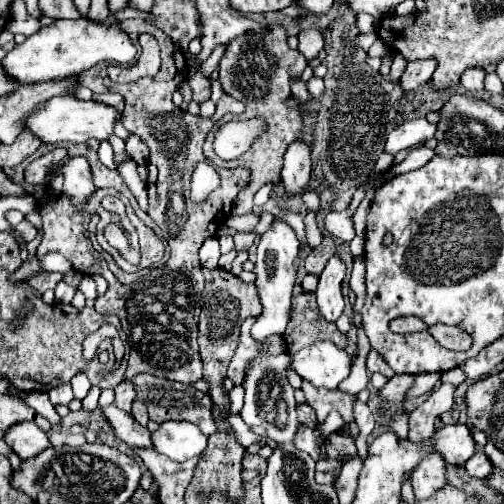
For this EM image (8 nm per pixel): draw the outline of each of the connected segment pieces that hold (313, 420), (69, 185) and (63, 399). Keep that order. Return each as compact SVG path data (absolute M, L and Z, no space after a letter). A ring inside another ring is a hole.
M299 403L297 405L297 415L299 415L299 423L303 423L305 427L317 427L317 417L313 413L313 407L309 403Z
M73 157L65 161L63 173L65 173L63 193L67 193L75 205L81 205L95 191L95 185L91 183L89 163L85 161L85 157Z
M70 383L57 385L48 391L48 396L54 406L68 405L69 402L74 398Z

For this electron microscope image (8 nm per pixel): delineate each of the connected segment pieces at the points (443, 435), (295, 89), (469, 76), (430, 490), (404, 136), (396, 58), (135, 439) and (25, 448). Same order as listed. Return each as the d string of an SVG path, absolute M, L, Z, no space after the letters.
M445 425L435 431L433 435L433 447L435 451L453 465L463 465L469 457L475 455L475 441L473 431L469 425Z
M293 77L293 81L291 81L291 95L299 103L309 103L313 99L313 97L309 97L307 85L301 81L301 77Z
M467 69L461 75L461 85L469 93L481 93L481 89L483 89L483 77L485 77L485 71L483 69Z
M427 453L413 471L413 491L417 499L429 499L445 483L445 461L437 453Z
M425 117L413 119L413 121L405 121L403 125L399 125L385 143L385 151L387 153L397 153L401 149L409 149L415 145L423 145L427 139L433 139L437 131L437 125L429 123Z
M395 53L393 55L393 63L391 63L391 79L393 81L399 81L399 77L405 71L405 65L407 65L407 61L401 57L401 53Z
M109 405L103 409L105 417L109 419L113 433L123 439L127 445L131 447L139 447L139 449L153 449L153 443L149 441L151 433L147 427L139 425L137 421L133 421L131 413L125 413L121 409L117 409L115 405Z
M33 421L13 425L13 429L7 431L5 441L21 457L21 461L29 461L29 457L35 457L41 453L41 449L47 449L51 445L47 435Z

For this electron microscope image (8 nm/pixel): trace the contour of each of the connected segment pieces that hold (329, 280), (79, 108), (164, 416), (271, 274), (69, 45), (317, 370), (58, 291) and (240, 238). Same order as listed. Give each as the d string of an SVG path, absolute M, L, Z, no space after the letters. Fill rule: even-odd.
M333 255L327 261L323 275L319 277L315 295L317 295L319 311L327 321L337 321L339 315L343 313L345 299L341 293L341 283L345 279L345 273L347 273L347 267L345 267L343 259L339 255Z
M53 97L37 107L37 111L27 119L25 127L31 129L43 143L85 143L87 139L107 141L113 135L117 123L123 121L123 113L115 107L97 103L97 101L81 101L77 97Z
M141 373L131 381L137 389L137 399L145 401L147 409L149 409L149 417L157 423L163 421L189 421L201 427L201 431L205 435L215 433L215 423L211 417L211 397L205 391L199 391L191 385L181 385L177 381L169 381L169 379L161 379L161 377L153 377L149 373Z
M275 217L271 221L269 229L261 235L261 241L257 245L257 261L255 261L257 281L255 281L255 285L259 289L263 311L251 329L255 339L265 339L275 333L277 335L285 333L285 327L289 323L289 313L291 313L291 291L293 291L295 277L297 277L297 271L293 269L293 259L297 257L297 251L299 251L299 241L297 241L295 231L291 229L291 225L285 219Z
M57 19L49 27L41 27L35 35L27 37L25 43L15 45L3 59L3 67L11 77L15 77L21 83L37 83L73 77L101 61L127 63L135 57L135 53L137 49L131 43L127 31L121 29L115 19Z
M315 341L293 357L293 369L315 387L337 389L351 373L351 357L331 341Z
M59 281L53 291L55 291L55 301L59 301L59 303L71 303L71 299L75 295L75 289L69 287L65 281Z
M240 232L233 236L235 247L234 249L239 252L240 250L248 251L253 245L256 234L254 232Z

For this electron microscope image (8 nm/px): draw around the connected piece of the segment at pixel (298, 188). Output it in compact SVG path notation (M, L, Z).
M293 141L285 153L285 165L281 171L281 181L285 185L287 195L301 193L311 177L311 149L309 145L301 141Z

